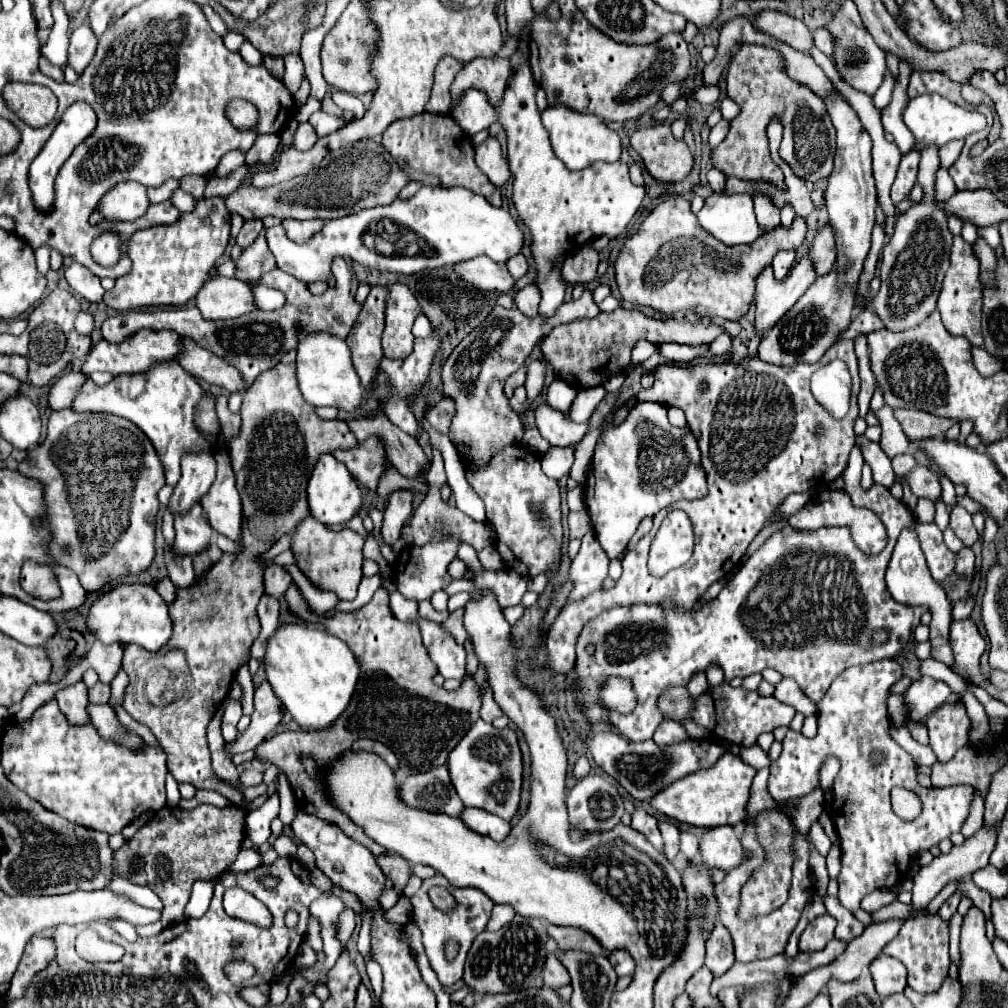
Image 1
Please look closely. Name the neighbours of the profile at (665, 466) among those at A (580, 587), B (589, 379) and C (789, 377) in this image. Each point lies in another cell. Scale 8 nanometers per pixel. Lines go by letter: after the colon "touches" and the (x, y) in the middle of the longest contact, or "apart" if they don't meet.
A: touches (600, 545)
B: apart
C: touches (685, 499)

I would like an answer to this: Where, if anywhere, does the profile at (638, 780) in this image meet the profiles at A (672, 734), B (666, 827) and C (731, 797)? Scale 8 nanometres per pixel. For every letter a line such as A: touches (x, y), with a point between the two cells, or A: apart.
A: touches (668, 745)
B: apart
C: touches (684, 776)

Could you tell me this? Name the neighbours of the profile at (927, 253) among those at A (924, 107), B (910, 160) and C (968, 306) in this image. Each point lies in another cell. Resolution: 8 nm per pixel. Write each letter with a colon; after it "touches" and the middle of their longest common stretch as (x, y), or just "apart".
A: touches (929, 146)
B: touches (918, 168)
C: touches (944, 273)

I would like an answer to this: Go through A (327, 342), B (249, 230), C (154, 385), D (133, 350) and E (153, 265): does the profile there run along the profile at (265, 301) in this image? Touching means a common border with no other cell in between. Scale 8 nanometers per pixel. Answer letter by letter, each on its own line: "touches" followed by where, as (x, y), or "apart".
A: apart
B: apart
C: apart
D: apart
E: apart

